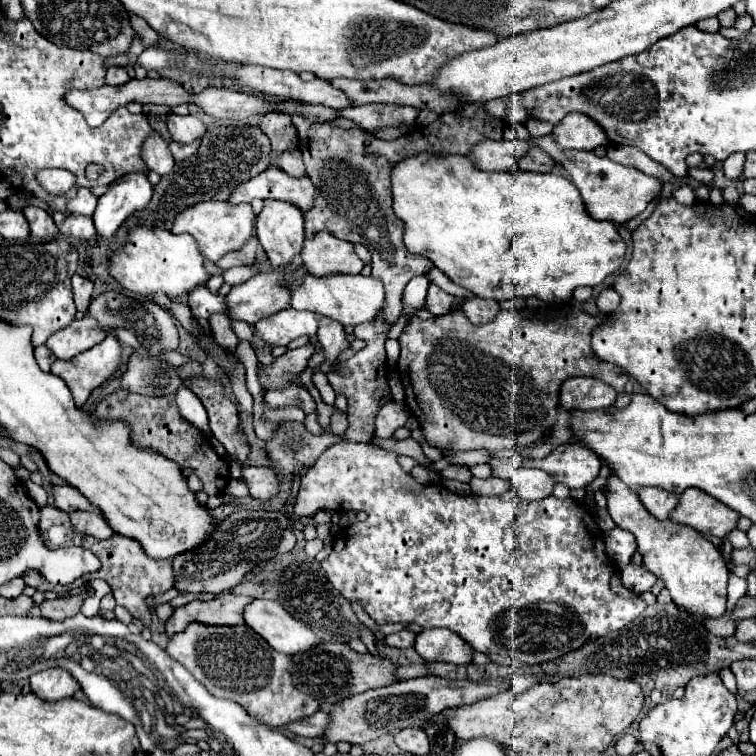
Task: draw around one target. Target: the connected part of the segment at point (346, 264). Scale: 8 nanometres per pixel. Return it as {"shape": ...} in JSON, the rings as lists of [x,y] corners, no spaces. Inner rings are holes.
{"shape":[[[322,231],[304,241],[300,253],[310,275],[328,277],[328,275],[358,275],[364,267],[364,261],[354,253],[352,243],[336,239],[334,235]]]}

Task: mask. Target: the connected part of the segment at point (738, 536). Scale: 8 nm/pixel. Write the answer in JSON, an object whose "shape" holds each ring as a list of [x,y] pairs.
{"shape":[[[734,529],[728,537],[724,537],[724,541],[728,541],[734,549],[744,549],[744,547],[748,547],[748,537],[746,537],[746,533],[740,531],[740,529]]]}

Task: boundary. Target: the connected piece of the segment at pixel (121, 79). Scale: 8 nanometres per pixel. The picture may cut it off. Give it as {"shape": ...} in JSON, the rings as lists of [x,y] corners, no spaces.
{"shape":[[[112,67],[106,71],[106,85],[124,85],[130,81],[130,75],[124,67]]]}

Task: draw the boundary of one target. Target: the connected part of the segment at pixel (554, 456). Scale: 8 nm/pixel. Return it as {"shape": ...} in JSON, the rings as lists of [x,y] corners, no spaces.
{"shape":[[[564,443],[558,445],[548,457],[534,459],[530,467],[550,473],[556,483],[578,489],[588,487],[596,479],[600,471],[600,459],[594,455],[594,451],[580,443]]]}

